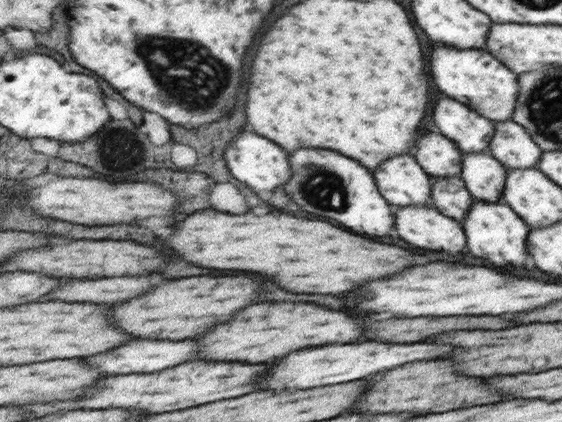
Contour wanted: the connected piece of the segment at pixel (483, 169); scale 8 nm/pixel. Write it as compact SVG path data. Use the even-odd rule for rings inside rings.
M488 149L462 153L461 178L478 200L502 202L506 188L507 168Z

